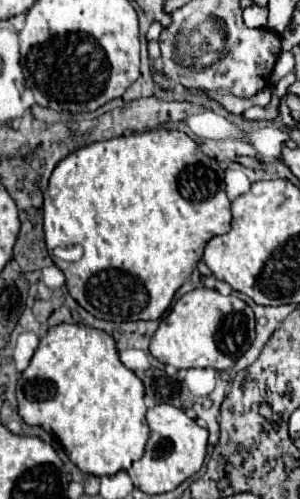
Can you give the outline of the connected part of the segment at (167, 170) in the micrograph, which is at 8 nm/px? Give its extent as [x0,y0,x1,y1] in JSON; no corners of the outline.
[44,129,230,321]

